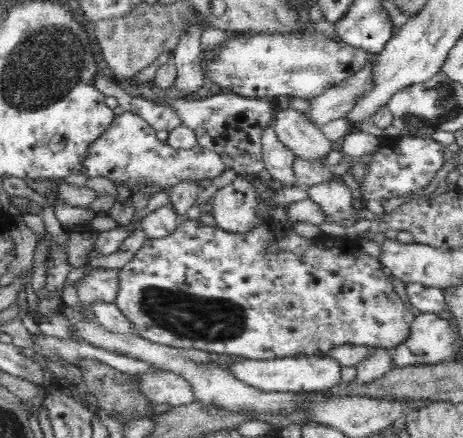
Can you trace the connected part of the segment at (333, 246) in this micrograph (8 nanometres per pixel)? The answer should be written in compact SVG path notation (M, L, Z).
M255 177L254 180L260 189L257 209L258 230L249 234L231 234L218 227L206 225L199 219L188 219L186 222L177 225L177 230L170 237L157 240L146 239L132 259L118 270L119 292L117 303L123 313L138 325L138 329L142 331L140 336L160 344L179 348L182 351L189 348L198 348L208 351L215 357L216 354L226 354L226 356L235 354L242 356L244 359L252 360L270 360L299 355L326 356L328 355L328 349L337 344L376 345L398 349L402 342L406 342L410 338L411 324L415 316L412 310L404 304L402 296L398 294L394 275L386 274L385 266L381 260L372 256L372 254L368 254L368 252L364 252L355 239L351 239L351 246L347 246L344 238L332 238L332 236L320 234L320 240L318 238L307 240L296 235L292 229L294 224L285 217L287 205L282 205L275 211L263 207L264 193L262 191L266 186L264 186L264 182L260 182L258 177Z

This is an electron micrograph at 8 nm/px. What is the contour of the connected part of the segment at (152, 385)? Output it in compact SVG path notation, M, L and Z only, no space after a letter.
M174 371L140 375L140 381L144 393L160 407L164 403L174 406L190 404L197 399L192 382Z

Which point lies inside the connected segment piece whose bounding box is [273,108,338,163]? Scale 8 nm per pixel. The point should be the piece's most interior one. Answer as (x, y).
(306, 142)

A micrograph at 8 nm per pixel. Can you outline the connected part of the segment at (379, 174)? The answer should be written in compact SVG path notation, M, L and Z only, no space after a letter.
M412 136L397 138L392 147L380 147L370 160L370 178L368 184L361 187L362 196L377 200L414 195L426 188L446 164L447 146L440 144L431 136Z

